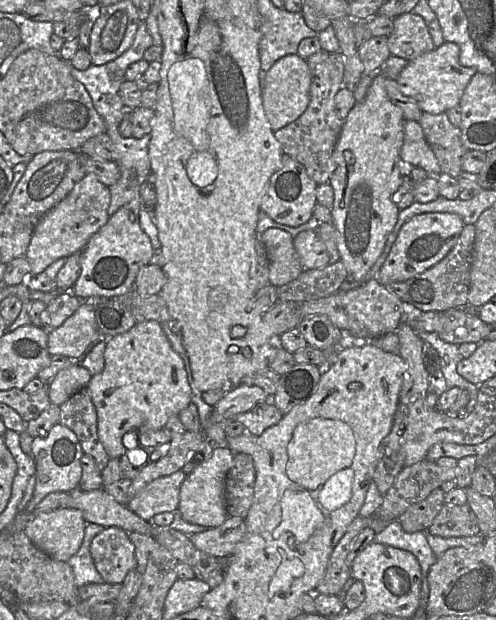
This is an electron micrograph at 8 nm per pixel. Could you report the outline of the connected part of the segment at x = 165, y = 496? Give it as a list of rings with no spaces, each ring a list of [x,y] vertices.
[[[178,470],[153,480],[131,498],[127,507],[145,521],[151,521],[160,513],[175,513],[179,505],[180,488],[186,477],[182,470]]]

